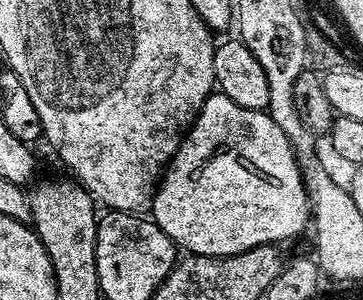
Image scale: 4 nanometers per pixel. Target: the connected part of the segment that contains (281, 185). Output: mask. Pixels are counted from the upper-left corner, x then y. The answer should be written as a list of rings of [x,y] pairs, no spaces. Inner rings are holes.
[[[214,91],[203,103],[196,124],[185,134],[177,154],[160,178],[153,194],[151,217],[186,254],[226,257],[299,236],[305,225],[307,229],[310,224],[311,206],[297,154],[279,123],[272,121],[268,112],[239,107],[239,103],[231,103],[227,95]]]

